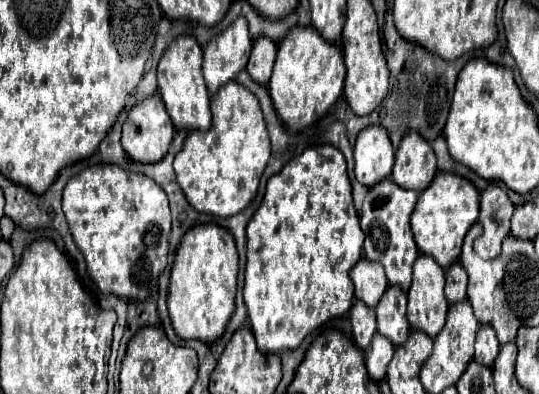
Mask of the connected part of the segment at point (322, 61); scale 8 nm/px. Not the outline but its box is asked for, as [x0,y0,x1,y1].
[269,25,345,129]

